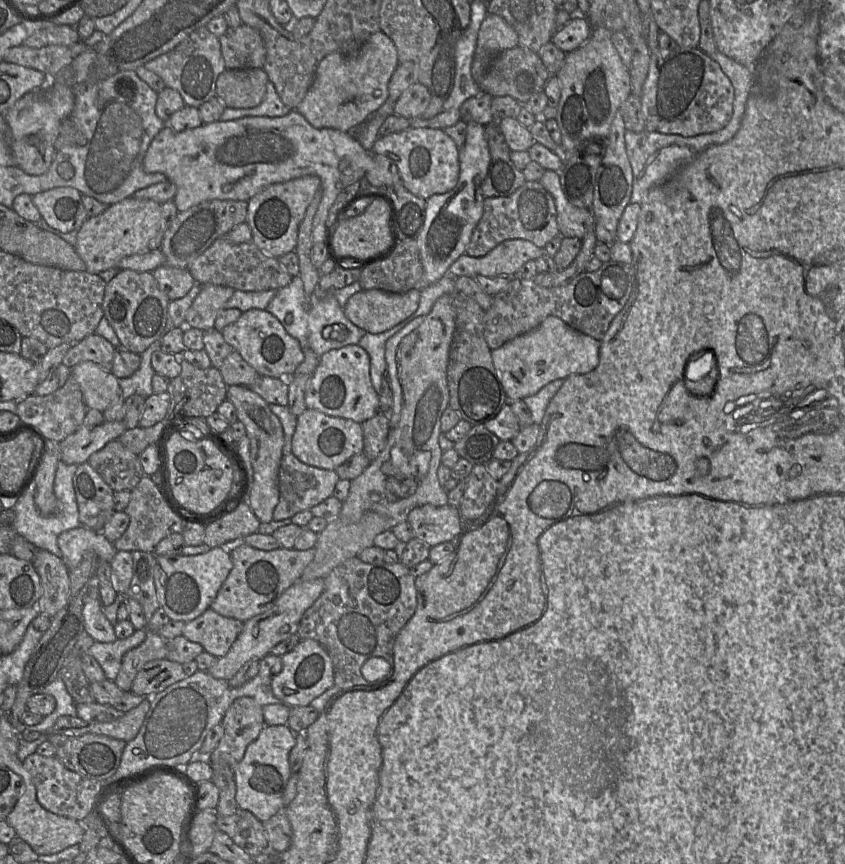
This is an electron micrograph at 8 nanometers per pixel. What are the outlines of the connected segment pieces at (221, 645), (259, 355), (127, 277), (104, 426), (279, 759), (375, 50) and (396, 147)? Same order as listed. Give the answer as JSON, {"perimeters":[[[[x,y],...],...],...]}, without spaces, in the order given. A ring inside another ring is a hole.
{"perimeters":[[[[209,607],[198,617],[185,622],[182,635],[189,641],[200,644],[204,651],[219,658],[227,654],[242,631],[243,623],[222,616]]],[[[250,309],[221,331],[224,340],[261,376],[290,378],[304,360],[300,342],[285,330],[283,324],[273,314],[263,309]]],[[[119,270],[106,283],[102,309],[121,346],[130,352],[141,354],[166,332],[169,303],[170,300],[159,289],[152,272]]],[[[88,409],[82,425],[59,442],[60,460],[79,465],[126,430],[124,421],[107,421],[101,411]]],[[[265,725],[258,737],[251,742],[243,758],[234,769],[235,800],[240,810],[251,812],[265,822],[282,811],[282,797],[292,774],[289,753],[296,742],[296,734],[285,725]]],[[[382,31],[373,33],[354,55],[330,53],[317,66],[313,82],[296,110],[315,128],[352,132],[386,102],[388,84],[399,65],[397,48]]],[[[411,126],[401,132],[379,136],[372,154],[382,154],[393,159],[405,187],[414,195],[428,199],[435,194],[447,193],[459,180],[459,147],[443,129]]]]}

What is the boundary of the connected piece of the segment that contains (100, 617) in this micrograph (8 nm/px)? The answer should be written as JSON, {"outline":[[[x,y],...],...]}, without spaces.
{"outline":[[[96,575],[86,583],[86,594],[83,599],[82,615],[85,631],[97,642],[114,642],[117,637],[113,624],[101,610]]]}

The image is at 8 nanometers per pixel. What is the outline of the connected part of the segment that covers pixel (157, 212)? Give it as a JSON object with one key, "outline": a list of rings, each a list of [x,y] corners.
{"outline":[[[126,198],[109,205],[100,215],[88,217],[77,232],[75,251],[86,265],[86,271],[99,274],[118,268],[121,259],[150,250],[150,242],[161,223],[161,204],[147,199]]]}

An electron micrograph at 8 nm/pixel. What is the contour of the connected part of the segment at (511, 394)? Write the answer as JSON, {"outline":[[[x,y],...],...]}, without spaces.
{"outline":[[[548,316],[532,331],[492,350],[491,356],[508,400],[514,401],[536,394],[553,380],[591,372],[599,364],[599,348],[600,341],[571,328],[558,317]]]}

